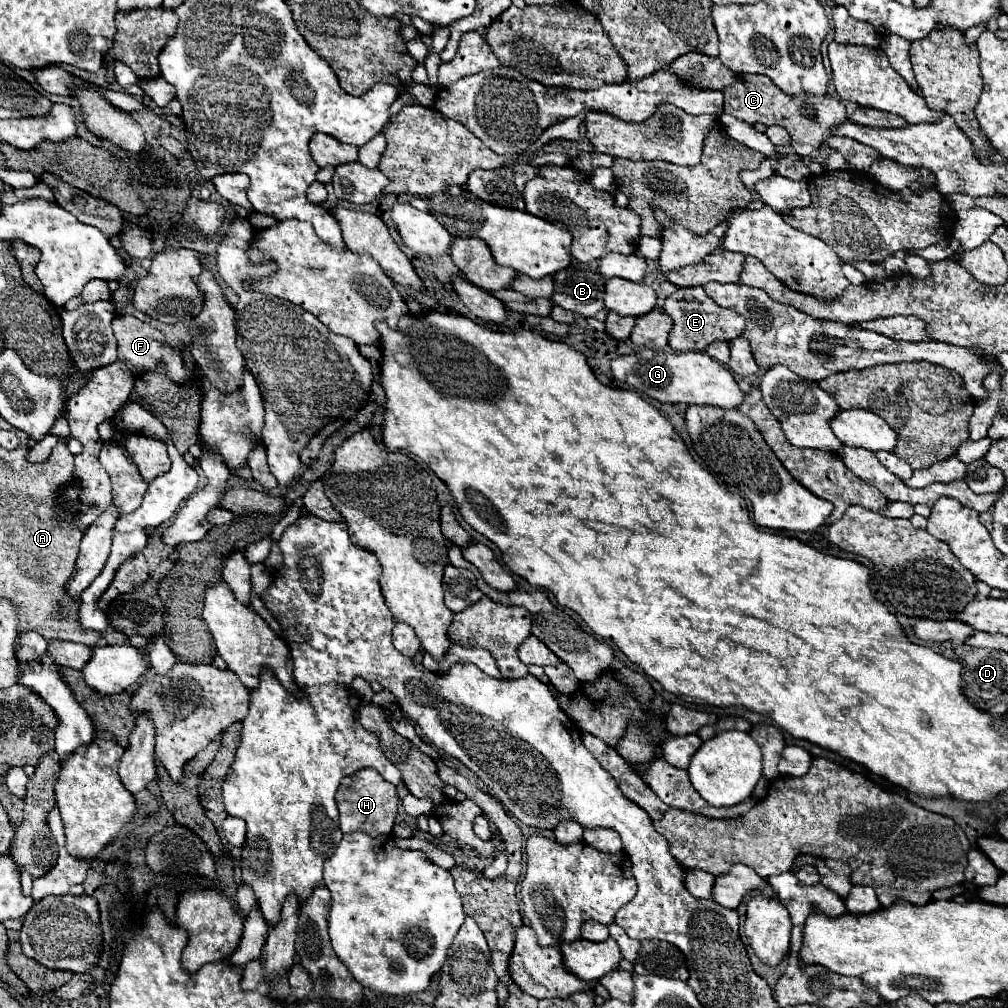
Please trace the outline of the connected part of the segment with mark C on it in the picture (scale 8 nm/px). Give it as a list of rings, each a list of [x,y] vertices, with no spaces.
[[[739,74],[735,84],[725,88],[723,94],[725,94],[725,108],[723,108],[723,112],[731,114],[731,116],[735,116],[735,118],[739,118],[739,120],[743,120],[747,124],[761,122],[765,126],[771,126],[771,124],[783,126],[791,134],[791,144],[793,144],[793,148],[795,148],[795,152],[799,156],[811,156],[813,150],[819,150],[823,146],[823,142],[833,136],[831,130],[835,126],[839,126],[839,122],[845,120],[843,104],[833,100],[833,98],[819,98],[819,102],[823,102],[825,106],[827,106],[827,102],[831,104],[833,124],[831,122],[821,122],[821,120],[817,120],[817,116],[805,114],[805,108],[803,108],[805,102],[801,98],[787,96],[765,75]]]

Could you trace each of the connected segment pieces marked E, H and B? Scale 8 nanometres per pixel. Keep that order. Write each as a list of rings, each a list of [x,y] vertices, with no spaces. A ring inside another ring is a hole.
[[[699,286],[695,288],[679,288],[675,298],[667,298],[663,310],[673,318],[673,330],[669,334],[669,346],[675,352],[705,352],[705,348],[715,340],[729,342],[731,338],[741,336],[745,330],[745,318],[735,314],[733,310],[727,310],[719,304],[715,304],[707,292],[703,292]]]
[[[363,768],[355,772],[353,776],[347,776],[341,780],[341,786],[337,790],[337,806],[341,814],[341,830],[343,834],[355,832],[355,830],[365,830],[371,836],[383,836],[383,834],[393,834],[395,826],[395,816],[397,816],[397,792],[395,786],[389,784],[377,770],[373,768]]]
[[[569,266],[555,274],[555,294],[551,300],[583,318],[595,316],[603,308],[605,278],[597,270]]]

